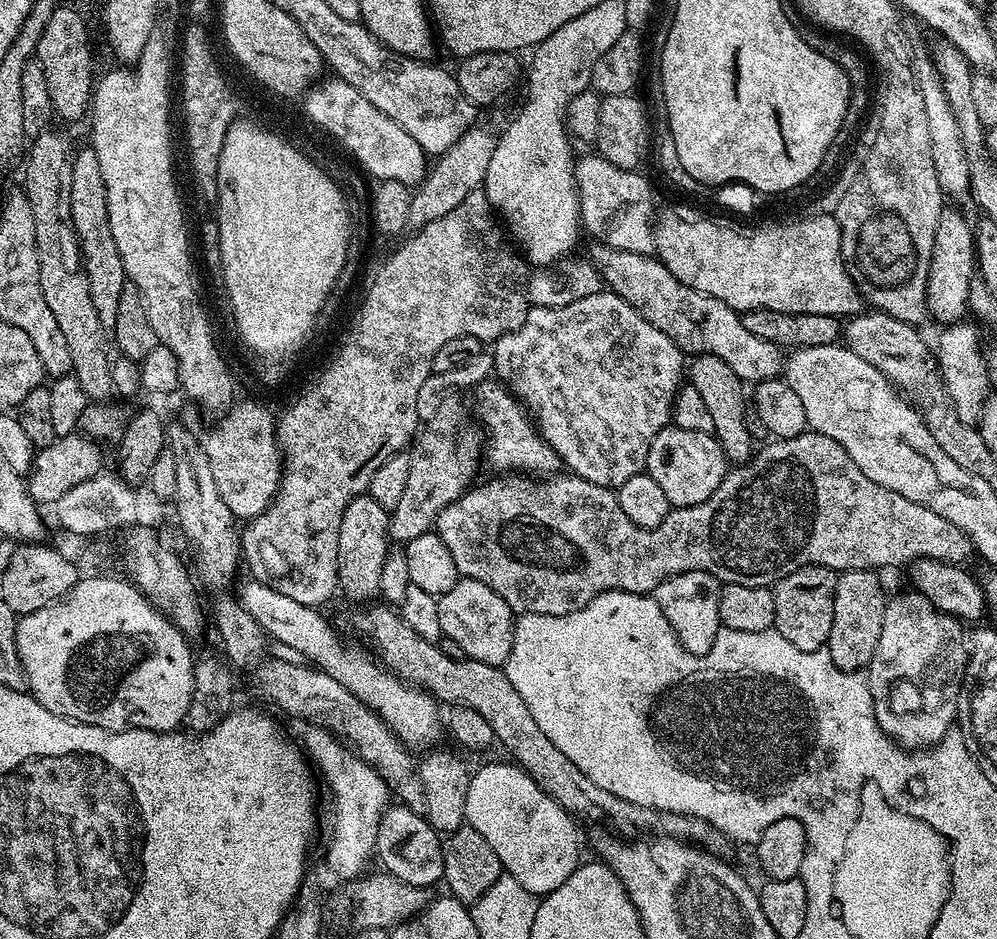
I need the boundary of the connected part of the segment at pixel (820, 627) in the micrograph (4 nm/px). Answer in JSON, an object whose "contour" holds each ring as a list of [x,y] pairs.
{"contour":[[[810,566],[791,572],[773,585],[774,630],[797,652],[818,652],[827,645],[833,626],[836,577],[831,568]]]}

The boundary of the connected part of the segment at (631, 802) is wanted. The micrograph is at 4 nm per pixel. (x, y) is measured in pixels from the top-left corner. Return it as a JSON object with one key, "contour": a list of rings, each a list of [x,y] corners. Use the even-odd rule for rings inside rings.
{"contour":[[[364,606],[361,612],[352,616],[352,628],[364,640],[372,643],[371,651],[378,657],[379,663],[401,680],[423,688],[433,700],[444,706],[473,708],[490,722],[490,730],[497,741],[504,743],[511,759],[525,768],[538,782],[538,786],[558,806],[562,806],[573,817],[584,820],[610,820],[617,828],[621,837],[632,838],[641,834],[659,834],[673,836],[675,840],[691,842],[705,850],[716,850],[722,843],[722,837],[714,826],[705,820],[693,816],[679,816],[673,812],[659,812],[646,806],[638,806],[635,799],[615,796],[610,790],[602,790],[602,786],[594,786],[590,778],[582,772],[534,722],[534,714],[526,702],[522,702],[522,694],[514,690],[507,671],[503,667],[495,668],[486,662],[477,660],[455,660],[446,654],[433,641],[418,638],[410,626],[402,619],[399,611],[392,606]],[[444,703],[444,704],[443,704]],[[581,816],[581,817],[580,817]],[[620,831],[620,832],[619,832]]]}

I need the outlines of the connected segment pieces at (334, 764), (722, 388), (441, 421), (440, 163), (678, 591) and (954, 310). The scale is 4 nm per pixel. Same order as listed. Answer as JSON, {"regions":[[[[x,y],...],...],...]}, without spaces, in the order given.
{"regions":[[[[304,726],[300,736],[304,739],[303,751],[314,765],[315,771],[332,771],[325,774],[324,780],[332,791],[332,808],[336,813],[332,816],[332,833],[328,836],[328,849],[324,852],[324,860],[340,882],[363,877],[366,872],[364,867],[367,866],[368,859],[373,859],[376,851],[382,814],[390,804],[388,784],[371,765],[353,755],[329,729]]],[[[702,354],[701,356],[693,355],[690,363],[686,368],[687,383],[694,390],[698,390],[704,405],[710,409],[710,418],[714,418],[714,435],[724,448],[727,459],[732,462],[743,462],[751,460],[754,455],[754,447],[752,448],[752,432],[748,429],[748,420],[744,415],[750,412],[750,404],[744,401],[745,381],[738,378],[738,374],[734,374],[734,370],[730,370],[730,366],[726,366],[726,362],[722,362],[722,358],[718,358],[714,354]]],[[[451,404],[427,421],[425,428],[428,429],[419,433],[414,447],[408,452],[410,475],[398,506],[394,506],[390,514],[393,541],[407,542],[418,538],[418,534],[433,531],[441,510],[473,487],[475,480],[472,479],[480,468],[480,460],[482,464],[482,436],[479,431],[468,432],[459,406]]],[[[473,126],[450,146],[441,156],[435,157],[434,163],[429,167],[424,181],[415,185],[410,202],[408,215],[408,228],[415,230],[434,222],[434,218],[442,218],[442,214],[450,214],[466,194],[477,191],[486,178],[486,170],[490,166],[490,158],[496,149],[497,133],[488,128]]],[[[687,572],[662,582],[656,588],[654,595],[666,622],[670,622],[678,642],[690,654],[705,656],[716,645],[722,627],[718,614],[721,587],[720,581],[710,574]]],[[[946,206],[939,215],[938,227],[935,230],[934,250],[931,251],[931,266],[927,278],[927,304],[929,315],[942,322],[941,325],[950,326],[959,323],[967,313],[969,286],[973,277],[976,275],[976,256],[975,256],[975,235],[971,223],[968,224],[963,214]]]]}

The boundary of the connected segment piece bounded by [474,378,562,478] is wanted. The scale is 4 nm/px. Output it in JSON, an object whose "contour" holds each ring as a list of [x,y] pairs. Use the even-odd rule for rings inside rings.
{"contour":[[[489,378],[484,383],[476,385],[474,395],[476,395],[476,412],[480,415],[479,427],[486,433],[486,460],[500,471],[497,473],[508,474],[513,468],[516,471],[513,473],[516,474],[547,478],[561,471],[560,455],[540,436],[540,430],[536,427],[528,409],[503,383]]]}

